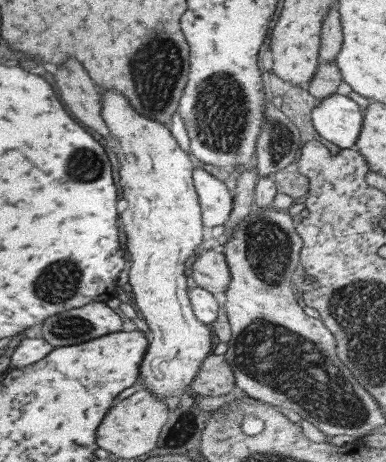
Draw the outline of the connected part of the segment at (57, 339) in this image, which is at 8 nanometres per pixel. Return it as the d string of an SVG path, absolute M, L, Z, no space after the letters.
M90 302L81 308L58 312L40 324L42 338L58 348L89 342L122 331L122 316L102 302Z

